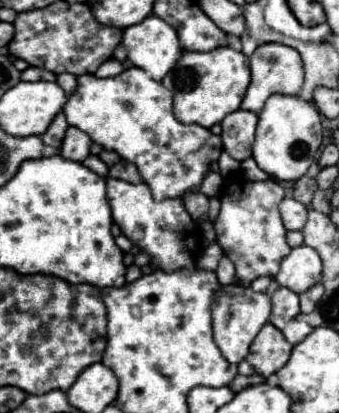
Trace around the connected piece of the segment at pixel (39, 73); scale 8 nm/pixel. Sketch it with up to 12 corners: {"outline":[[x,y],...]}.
{"outline":[[28,67],[22,81],[56,81],[46,69]]}

